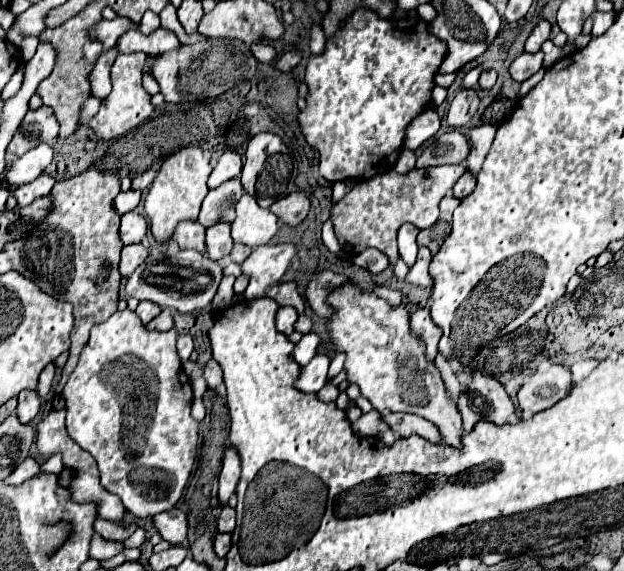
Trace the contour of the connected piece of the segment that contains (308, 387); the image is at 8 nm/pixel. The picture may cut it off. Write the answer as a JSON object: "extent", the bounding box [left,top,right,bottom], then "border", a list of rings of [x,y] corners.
{"extent":[297,356,329,392],"border":[[[315,356],[301,372],[297,380],[297,388],[301,392],[319,392],[325,386],[327,380],[327,368],[329,368],[329,358],[327,356]]]}

